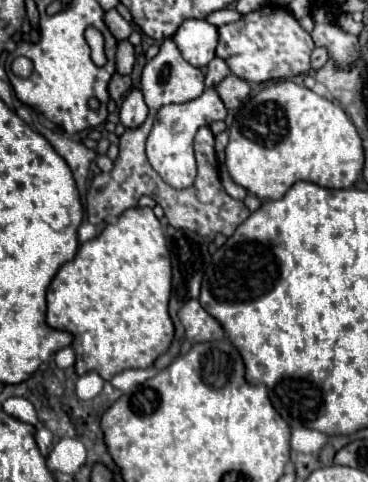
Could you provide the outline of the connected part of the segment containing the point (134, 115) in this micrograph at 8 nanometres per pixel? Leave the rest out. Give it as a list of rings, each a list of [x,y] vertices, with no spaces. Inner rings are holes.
[[[133,88],[121,106],[121,122],[127,128],[137,128],[145,122],[145,118],[147,118],[147,104],[143,100],[143,94],[141,90]]]

